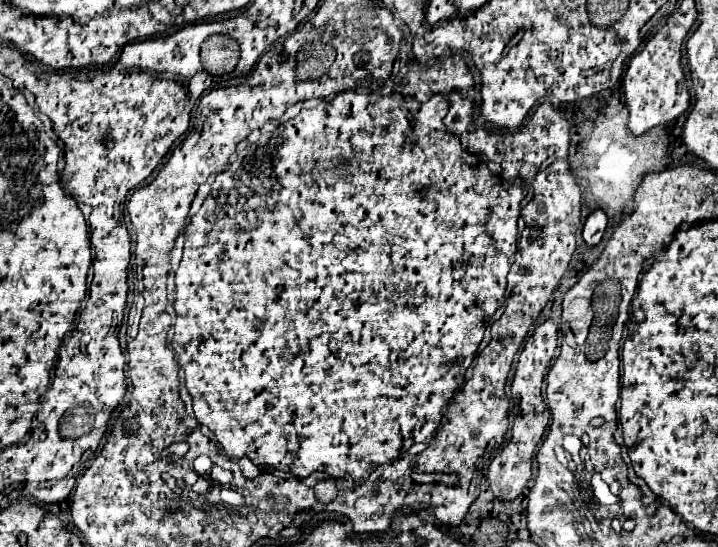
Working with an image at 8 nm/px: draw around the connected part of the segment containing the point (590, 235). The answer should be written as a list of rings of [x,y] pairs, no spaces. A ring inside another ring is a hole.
[[[602,209],[594,211],[594,213],[586,219],[586,223],[584,223],[584,227],[582,227],[582,237],[584,237],[584,241],[586,241],[588,245],[598,245],[600,239],[602,239],[602,235],[604,235],[606,223],[608,223],[608,221],[606,221],[606,213],[604,213]]]

